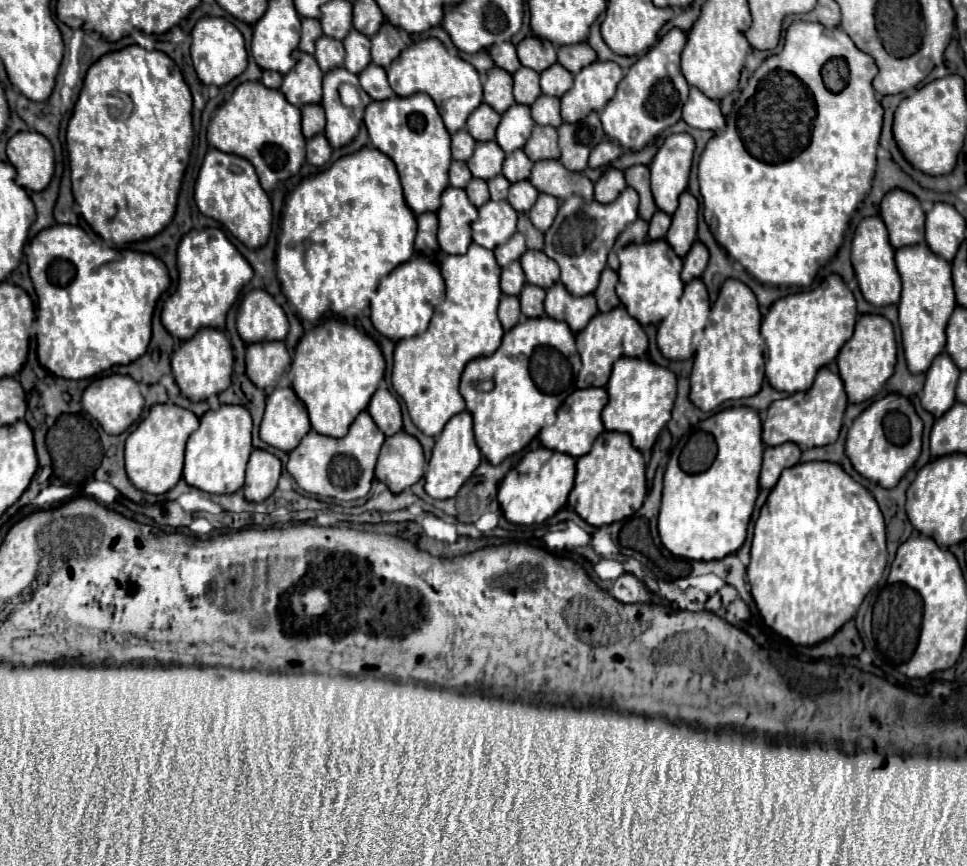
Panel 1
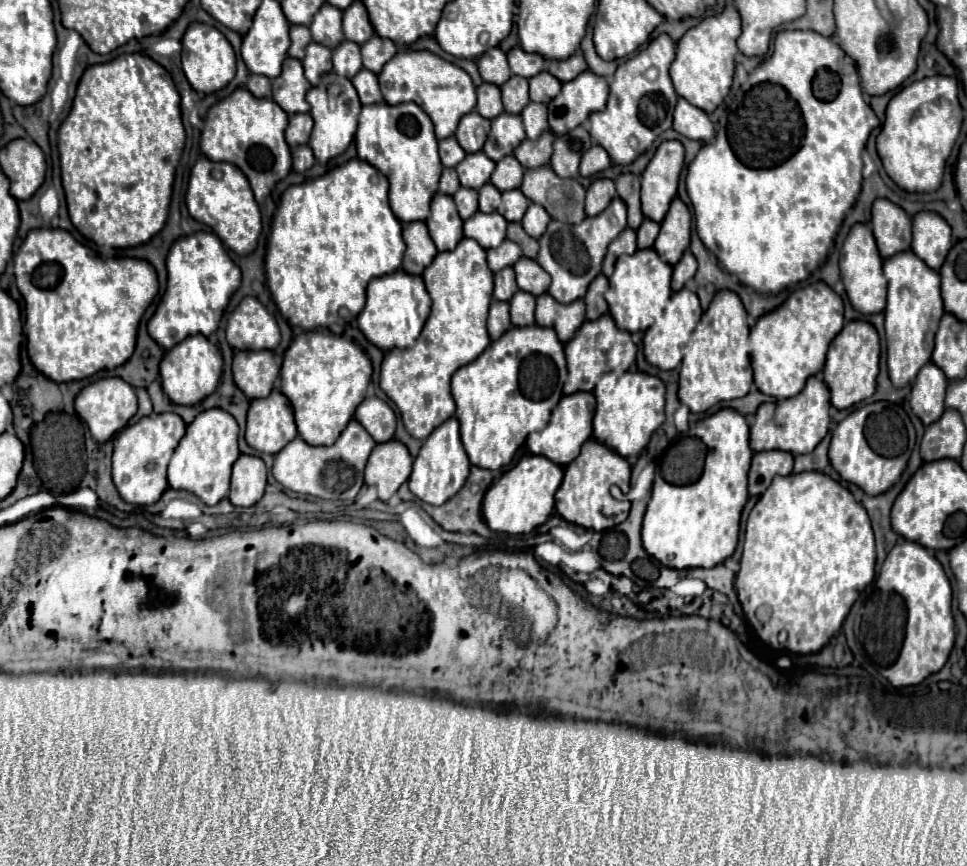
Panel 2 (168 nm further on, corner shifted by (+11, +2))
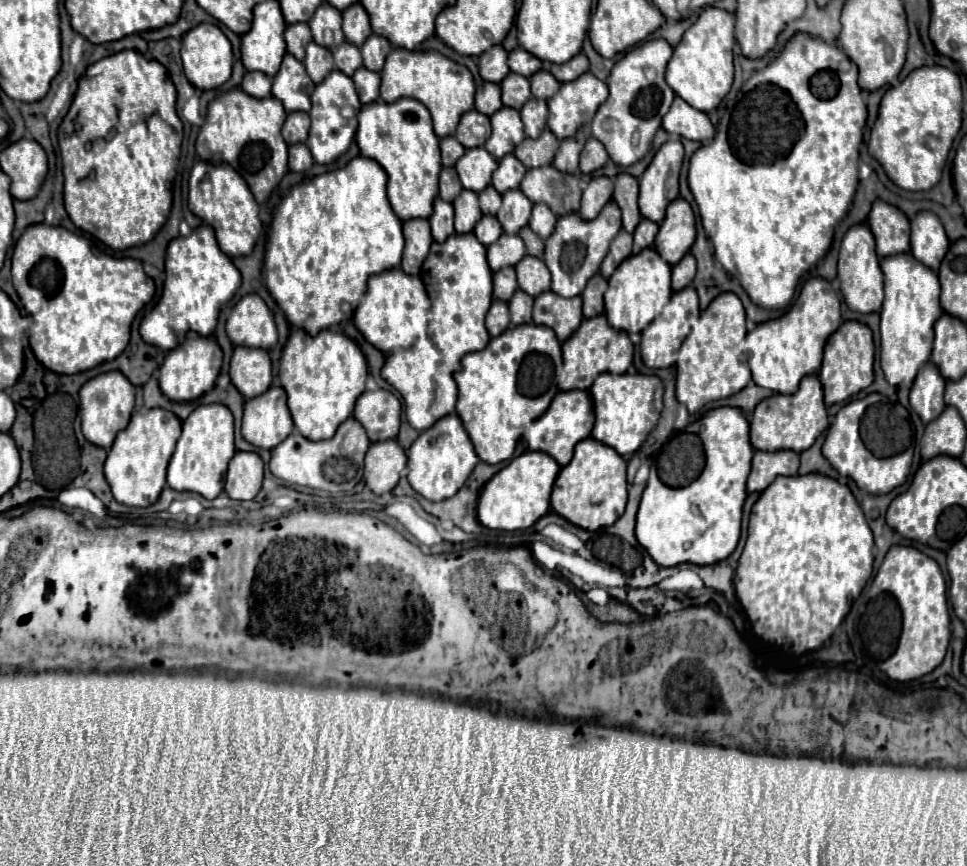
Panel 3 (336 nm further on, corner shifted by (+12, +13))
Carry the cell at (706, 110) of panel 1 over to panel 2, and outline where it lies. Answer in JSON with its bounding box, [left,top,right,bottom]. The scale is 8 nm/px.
[672,98,714,142]

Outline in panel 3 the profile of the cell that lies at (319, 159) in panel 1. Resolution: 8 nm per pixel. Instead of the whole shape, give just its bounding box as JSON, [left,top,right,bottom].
[289,143,313,171]

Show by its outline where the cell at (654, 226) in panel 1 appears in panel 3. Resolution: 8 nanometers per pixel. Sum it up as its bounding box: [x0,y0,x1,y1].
[633,219,659,253]

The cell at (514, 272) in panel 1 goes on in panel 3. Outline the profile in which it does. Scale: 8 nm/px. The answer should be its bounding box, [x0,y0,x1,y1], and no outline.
[493,267,517,301]

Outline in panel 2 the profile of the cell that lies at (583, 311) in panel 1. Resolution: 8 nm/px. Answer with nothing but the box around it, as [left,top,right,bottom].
[536,294,586,344]

